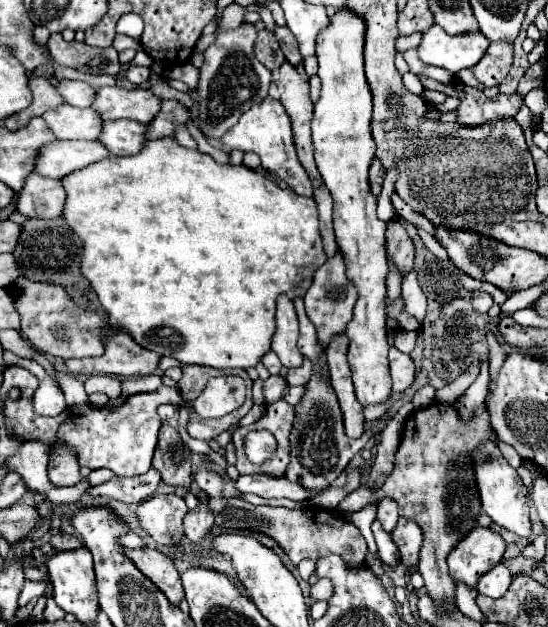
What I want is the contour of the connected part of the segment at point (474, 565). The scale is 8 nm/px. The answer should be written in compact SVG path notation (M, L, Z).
M476 526L450 552L448 556L450 576L474 588L478 578L484 572L492 570L502 560L504 550L506 542L498 532L494 532L492 528Z

